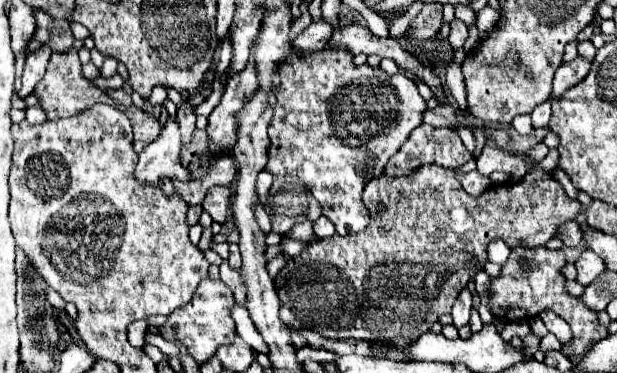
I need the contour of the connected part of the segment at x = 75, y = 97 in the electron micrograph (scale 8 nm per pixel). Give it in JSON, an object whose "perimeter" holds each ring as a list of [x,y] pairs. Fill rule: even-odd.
{"perimeter":[[[71,49],[69,53],[53,53],[47,73],[41,79],[41,83],[35,87],[35,95],[39,95],[39,105],[47,113],[47,119],[61,119],[69,115],[77,115],[83,109],[89,109],[95,103],[105,103],[105,105],[117,105],[113,99],[105,95],[105,91],[93,87],[83,75],[81,75],[81,63],[77,57],[77,51]]]}

